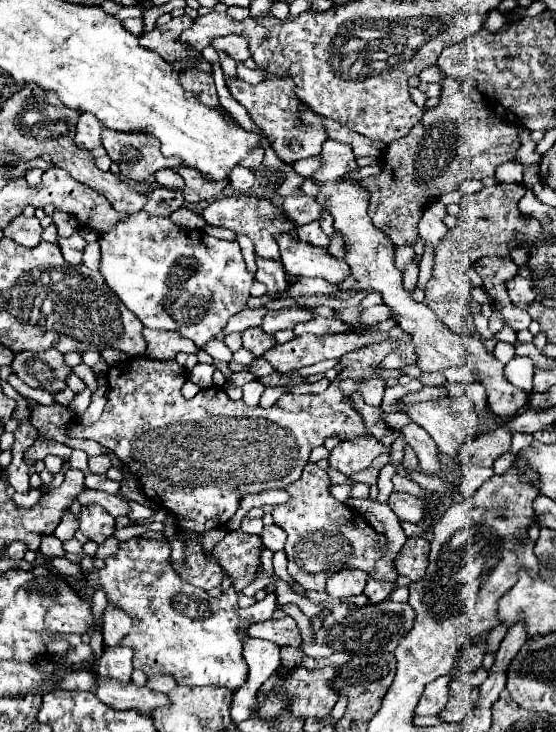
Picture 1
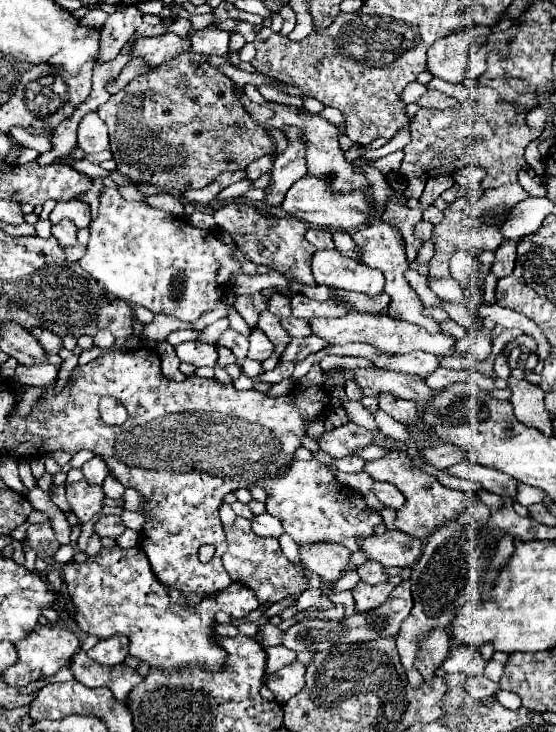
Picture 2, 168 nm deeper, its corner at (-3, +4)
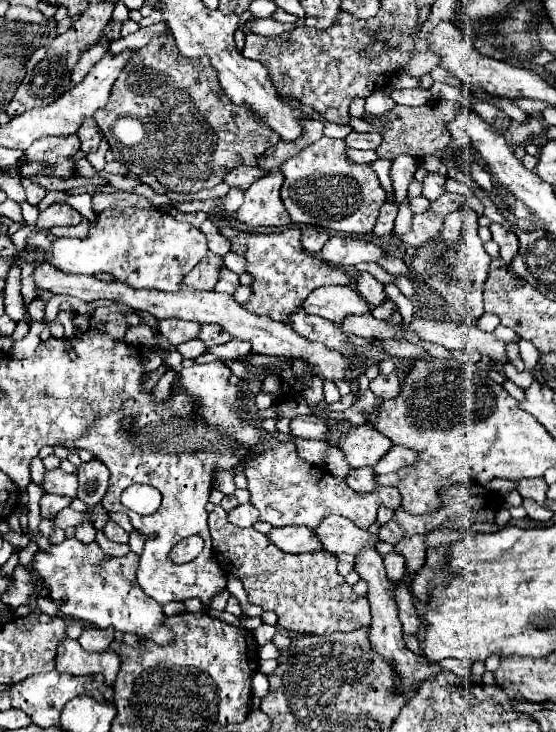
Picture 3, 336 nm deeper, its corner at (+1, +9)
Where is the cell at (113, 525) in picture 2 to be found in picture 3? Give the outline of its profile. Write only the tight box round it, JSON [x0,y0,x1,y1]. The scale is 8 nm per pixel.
[103,520,129,544]

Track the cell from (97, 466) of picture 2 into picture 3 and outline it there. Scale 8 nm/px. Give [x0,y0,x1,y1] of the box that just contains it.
[77,460,109,506]

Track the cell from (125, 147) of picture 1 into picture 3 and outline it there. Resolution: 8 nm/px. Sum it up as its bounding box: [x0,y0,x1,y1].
[95,32,279,194]

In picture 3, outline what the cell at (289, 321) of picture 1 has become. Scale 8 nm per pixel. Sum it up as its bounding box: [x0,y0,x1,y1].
[303,286,369,324]

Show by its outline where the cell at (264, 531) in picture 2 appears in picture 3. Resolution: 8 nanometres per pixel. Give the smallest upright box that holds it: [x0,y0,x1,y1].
[229,504,259,526]

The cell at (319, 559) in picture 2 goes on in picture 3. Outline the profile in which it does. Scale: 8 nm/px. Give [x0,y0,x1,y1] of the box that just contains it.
[267,526,321,554]

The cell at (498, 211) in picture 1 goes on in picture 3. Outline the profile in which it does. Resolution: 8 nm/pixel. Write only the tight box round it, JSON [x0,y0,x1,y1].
[399,192,461,246]

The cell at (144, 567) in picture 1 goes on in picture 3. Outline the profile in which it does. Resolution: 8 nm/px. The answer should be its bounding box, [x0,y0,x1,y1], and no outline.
[33,538,173,644]

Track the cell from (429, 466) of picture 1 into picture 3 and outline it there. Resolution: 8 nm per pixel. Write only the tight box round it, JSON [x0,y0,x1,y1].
[371,374,399,400]

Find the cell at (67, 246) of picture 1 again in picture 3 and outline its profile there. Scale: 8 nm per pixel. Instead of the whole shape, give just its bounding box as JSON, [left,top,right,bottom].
[35,202,81,230]

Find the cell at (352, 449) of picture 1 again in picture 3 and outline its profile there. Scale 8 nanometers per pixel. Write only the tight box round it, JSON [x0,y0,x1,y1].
[289,414,329,440]

